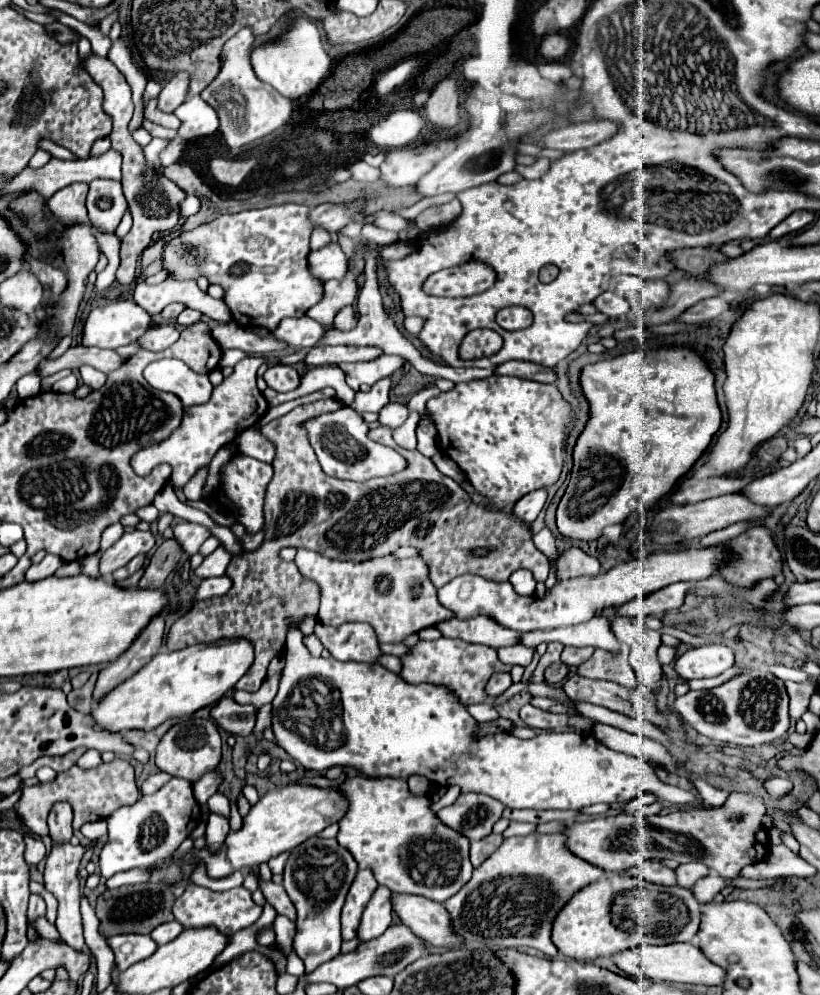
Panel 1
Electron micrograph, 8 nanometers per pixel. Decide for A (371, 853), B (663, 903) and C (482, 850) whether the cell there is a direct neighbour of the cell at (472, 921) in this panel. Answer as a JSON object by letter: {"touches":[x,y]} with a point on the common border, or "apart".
{"A":{"touches":[461,887]},"B":{"touches":[561,909]},"C":{"touches":[490,854]}}

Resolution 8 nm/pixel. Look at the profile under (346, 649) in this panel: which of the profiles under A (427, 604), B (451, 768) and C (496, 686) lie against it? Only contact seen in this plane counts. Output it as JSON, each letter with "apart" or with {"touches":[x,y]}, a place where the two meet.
{"A":{"touches":[353,622]},"B":{"touches":[353,660]},"C":"apart"}

